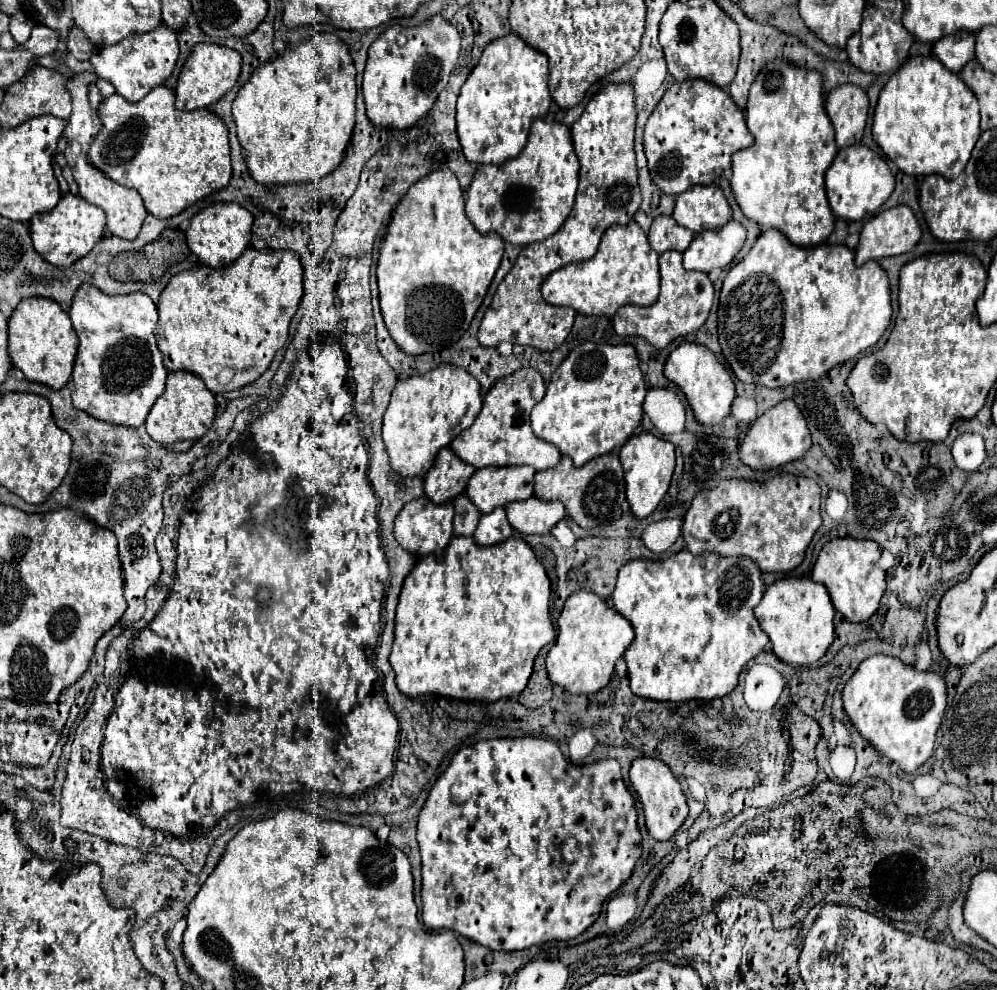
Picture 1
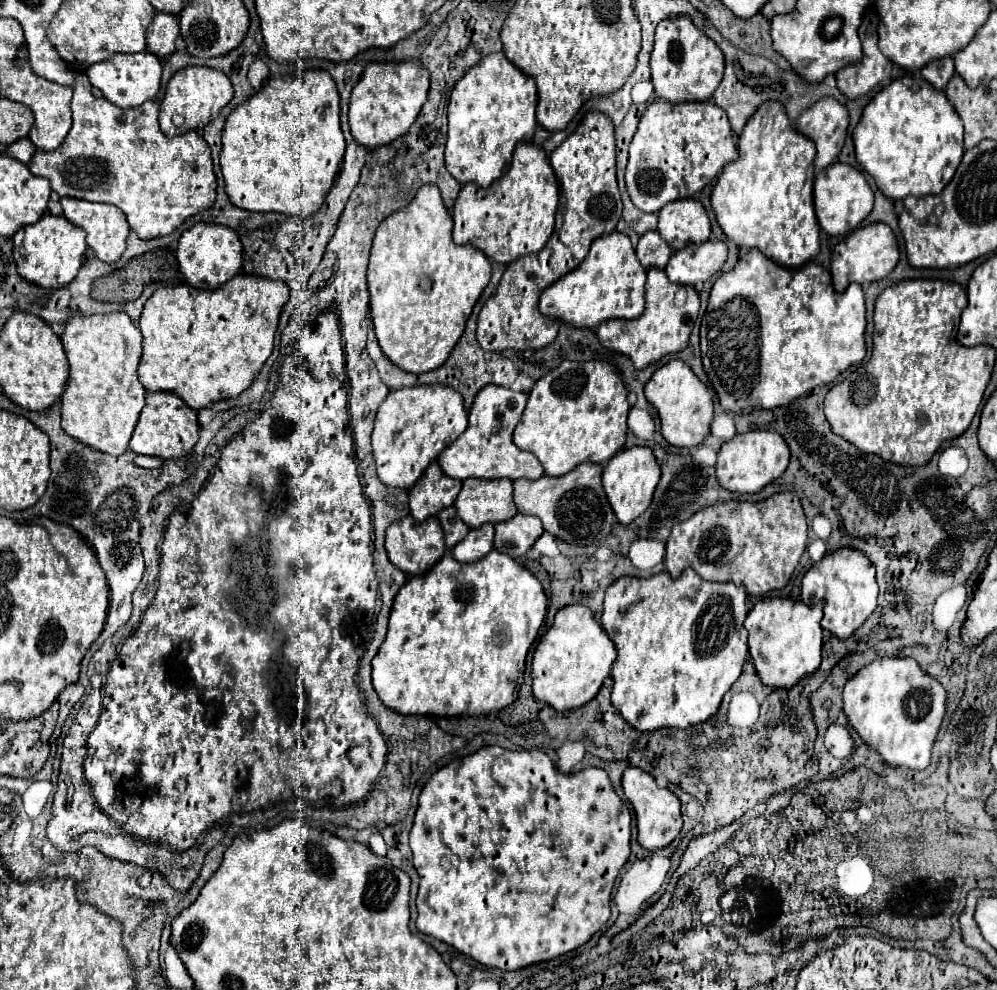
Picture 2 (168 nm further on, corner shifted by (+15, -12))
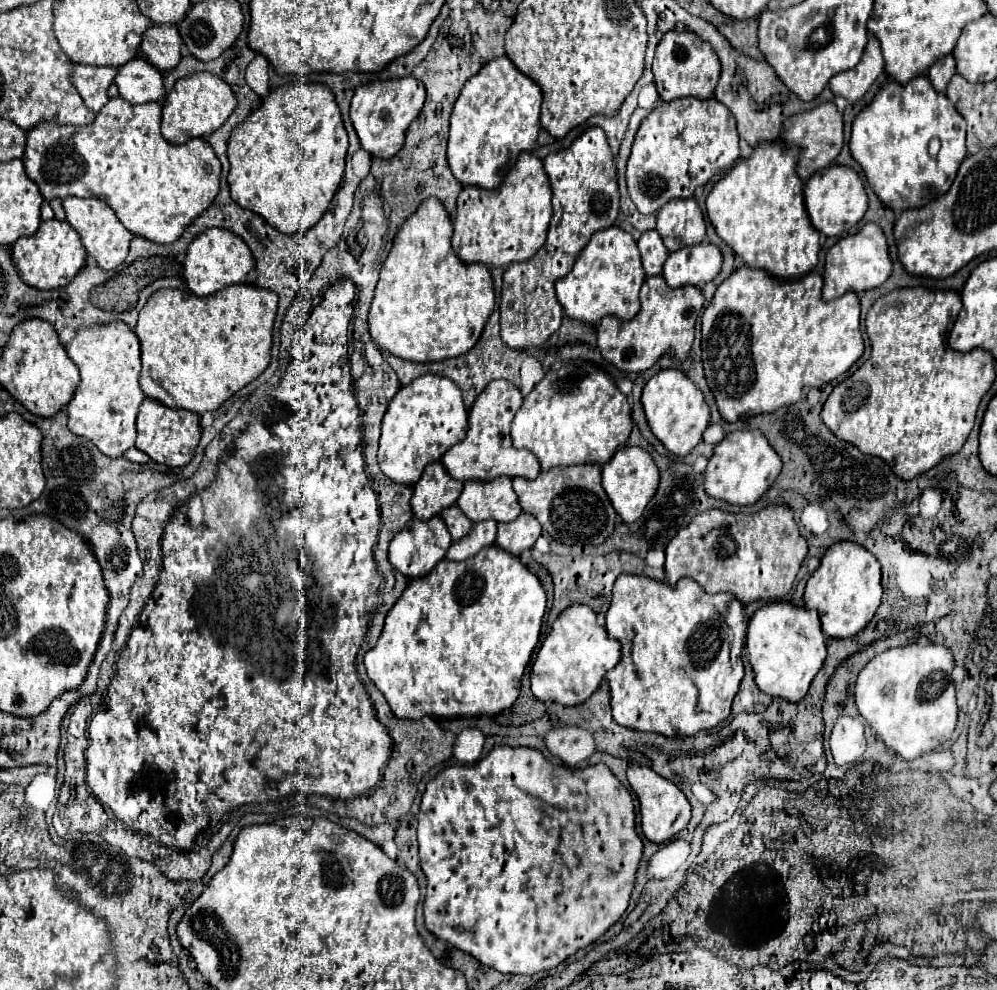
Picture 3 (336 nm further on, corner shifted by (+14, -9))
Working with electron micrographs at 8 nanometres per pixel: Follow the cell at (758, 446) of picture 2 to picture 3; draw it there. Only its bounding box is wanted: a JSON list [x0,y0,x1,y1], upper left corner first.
[704,431,782,505]

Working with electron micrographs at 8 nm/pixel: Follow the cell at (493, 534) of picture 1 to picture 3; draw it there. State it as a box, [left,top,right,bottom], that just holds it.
[446,519,496,561]

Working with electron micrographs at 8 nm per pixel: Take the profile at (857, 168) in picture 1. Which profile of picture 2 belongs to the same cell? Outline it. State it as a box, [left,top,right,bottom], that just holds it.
[813,162,875,236]

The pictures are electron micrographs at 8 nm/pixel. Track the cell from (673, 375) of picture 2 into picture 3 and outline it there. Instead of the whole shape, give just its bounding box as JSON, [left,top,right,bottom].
[642,369,710,455]

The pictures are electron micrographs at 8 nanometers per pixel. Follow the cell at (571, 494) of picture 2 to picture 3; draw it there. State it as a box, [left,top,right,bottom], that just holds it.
[514,465,616,545]

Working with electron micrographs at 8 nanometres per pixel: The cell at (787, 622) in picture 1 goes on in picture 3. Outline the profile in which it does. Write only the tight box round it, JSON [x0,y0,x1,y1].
[746,603,826,703]

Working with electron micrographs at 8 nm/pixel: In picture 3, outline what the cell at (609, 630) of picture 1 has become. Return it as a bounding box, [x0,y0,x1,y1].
[530,605,620,705]

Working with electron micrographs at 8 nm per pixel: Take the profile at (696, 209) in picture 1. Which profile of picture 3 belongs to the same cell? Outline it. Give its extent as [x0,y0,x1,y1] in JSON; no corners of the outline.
[658,199,706,251]

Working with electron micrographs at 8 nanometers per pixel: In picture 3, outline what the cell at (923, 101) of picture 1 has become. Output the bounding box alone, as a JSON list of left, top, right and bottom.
[850,77,966,211]

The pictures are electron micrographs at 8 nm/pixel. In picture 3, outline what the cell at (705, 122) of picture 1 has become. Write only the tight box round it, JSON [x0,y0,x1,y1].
[626,97,740,213]

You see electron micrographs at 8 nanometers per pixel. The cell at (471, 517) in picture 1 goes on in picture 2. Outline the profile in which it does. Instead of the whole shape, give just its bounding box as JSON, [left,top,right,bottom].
[437,506,469,550]

